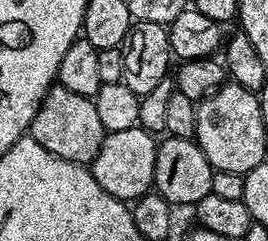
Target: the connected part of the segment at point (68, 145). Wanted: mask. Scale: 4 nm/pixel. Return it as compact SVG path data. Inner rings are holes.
M51 86L50 92L42 97L40 109L36 109L36 117L32 117L28 135L36 141L36 145L44 145L48 153L57 159L72 161L76 165L89 165L96 153L100 153L100 145L108 134L100 116L96 113L96 105L89 95L72 93L72 89Z

